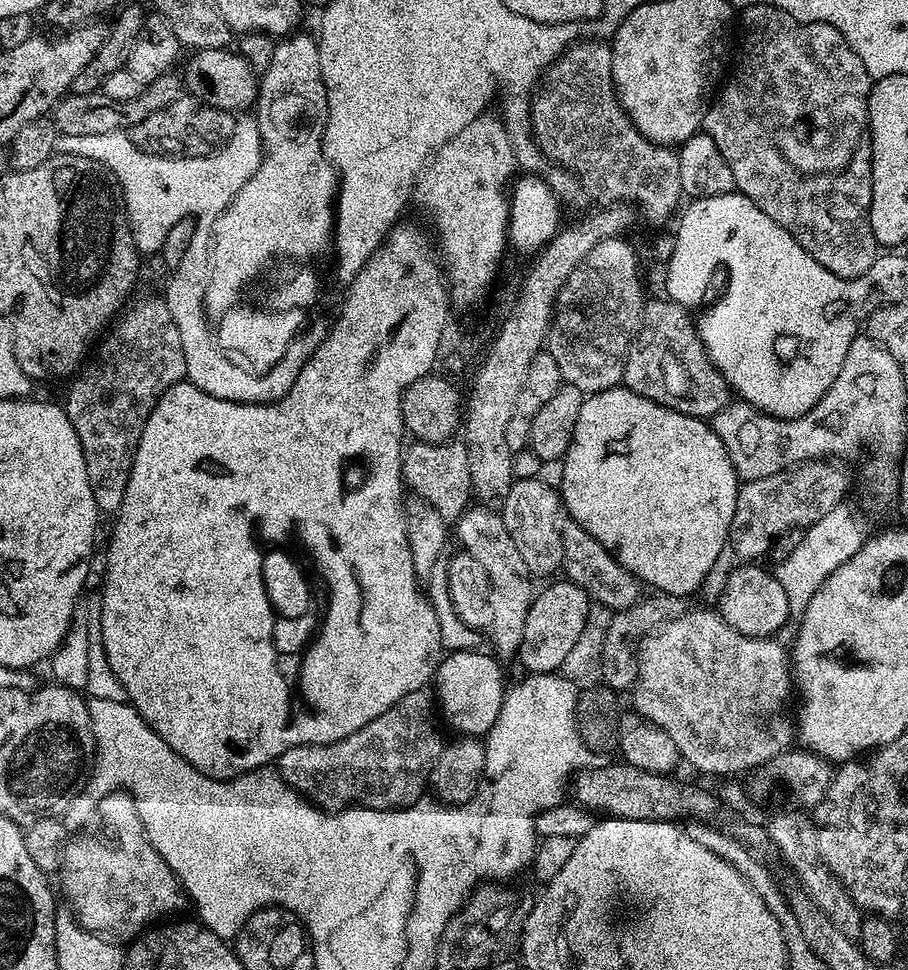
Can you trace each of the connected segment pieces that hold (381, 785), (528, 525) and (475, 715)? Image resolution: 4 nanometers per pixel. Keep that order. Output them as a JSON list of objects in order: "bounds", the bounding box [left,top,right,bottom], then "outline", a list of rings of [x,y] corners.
[{"bounds":[278,690,446,808],"outline":[[[424,690],[411,692],[394,702],[386,714],[378,714],[374,722],[366,722],[362,730],[354,730],[338,742],[303,744],[286,750],[279,758],[278,771],[293,790],[317,808],[408,808],[425,795],[432,767],[446,743],[436,722],[433,697]]]},{"bounds":[498,479,562,578],"outline":[[[517,479],[503,497],[498,511],[504,519],[506,534],[510,534],[514,546],[518,546],[518,554],[526,564],[529,575],[539,578],[561,569],[561,525],[556,524],[556,519],[562,516],[562,501],[559,491],[553,485],[551,488],[544,480]]]},{"bounds":[432,649,506,738],"outline":[[[457,649],[447,653],[436,668],[432,688],[441,719],[459,735],[478,738],[487,735],[497,721],[506,684],[502,682],[499,661],[489,653],[475,649]]]}]

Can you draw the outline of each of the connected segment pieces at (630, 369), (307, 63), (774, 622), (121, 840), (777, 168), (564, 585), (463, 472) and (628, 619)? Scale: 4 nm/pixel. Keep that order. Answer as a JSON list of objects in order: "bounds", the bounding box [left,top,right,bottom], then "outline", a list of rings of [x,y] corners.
[{"bounds":[622,298,730,418],"outline":[[[667,298],[645,303],[628,344],[622,384],[670,410],[710,418],[730,402],[730,389],[709,360],[693,317],[688,316],[689,309]]]},{"bounds":[207,30,338,310],"outline":[[[297,30],[276,44],[270,66],[258,80],[254,119],[260,135],[260,147],[264,156],[258,170],[244,183],[238,198],[225,208],[212,224],[210,247],[216,261],[216,277],[212,283],[207,307],[223,310],[234,300],[236,287],[244,284],[271,252],[292,252],[292,256],[308,256],[308,252],[325,251],[334,236],[334,201],[338,196],[338,177],[329,157],[324,154],[324,114],[328,99],[320,77],[320,46],[315,35],[307,36]]]},{"bounds":[718,562,790,638],"outline":[[[744,562],[724,580],[724,589],[720,592],[720,608],[718,614],[731,628],[738,630],[738,634],[746,634],[750,638],[772,638],[776,631],[790,619],[786,590],[776,581],[775,575],[768,572],[756,562]]]},{"bounds":[58,792,186,942],"outline":[[[111,792],[102,798],[98,824],[99,820],[108,840],[76,834],[65,843],[58,869],[60,888],[64,891],[65,902],[69,904],[65,905],[85,930],[128,942],[149,926],[168,918],[163,916],[178,911],[186,904],[186,897],[162,854],[154,850],[144,835],[140,815],[127,792]]]},{"bounds":[702,2,878,280],"outline":[[[766,2],[746,6],[738,24],[739,20],[744,27],[744,49],[732,77],[730,72],[709,103],[702,131],[726,158],[739,192],[753,200],[762,214],[778,222],[830,274],[842,280],[858,278],[878,260],[878,245],[868,221],[872,201],[868,96],[873,77],[834,26],[804,24]]]},{"bounds":[516,581,591,675],"outline":[[[561,581],[546,587],[541,593],[539,591],[527,611],[522,642],[516,655],[527,673],[549,675],[559,671],[586,624],[591,603],[588,593],[572,581]]]},{"bounds":[400,442,473,522],"outline":[[[412,442],[403,449],[400,461],[400,475],[407,491],[413,497],[425,500],[441,515],[445,522],[459,519],[464,509],[469,507],[473,495],[467,450],[463,443],[422,444]]]},{"bounds":[599,595,686,694],"outline":[[[648,595],[631,604],[629,608],[619,609],[613,615],[609,630],[605,634],[605,644],[601,646],[599,675],[607,687],[620,694],[627,693],[636,683],[636,650],[640,641],[667,620],[681,616],[686,611],[685,601],[679,596]]]}]

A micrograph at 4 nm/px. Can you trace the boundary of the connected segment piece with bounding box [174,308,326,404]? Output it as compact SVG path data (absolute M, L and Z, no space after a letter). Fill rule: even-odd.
M176 308L174 326L178 326L178 334L184 343L184 357L188 371L187 383L198 386L198 390L202 390L214 398L222 398L226 402L238 402L239 404L278 402L286 394L290 394L290 386L294 386L294 378L325 338L325 325L310 324L301 331L300 336L294 338L289 354L283 356L283 359L279 359L269 369L262 373L247 373L239 370L232 372L232 365L226 360L226 355L219 355L213 349L207 334L207 324L202 320L180 320L180 308Z

